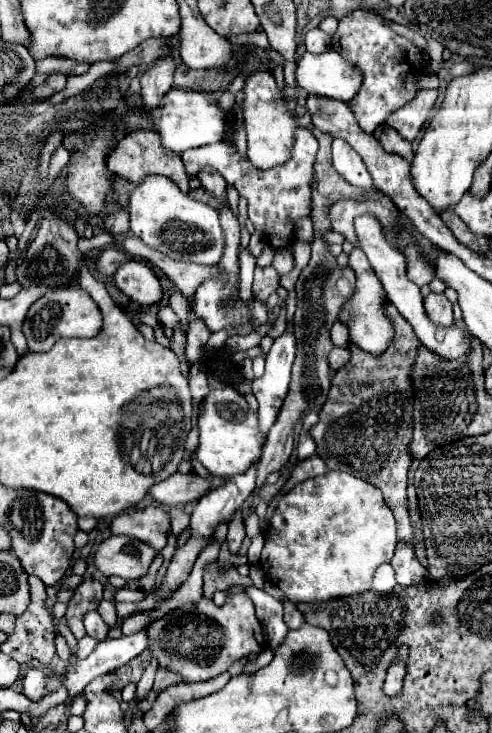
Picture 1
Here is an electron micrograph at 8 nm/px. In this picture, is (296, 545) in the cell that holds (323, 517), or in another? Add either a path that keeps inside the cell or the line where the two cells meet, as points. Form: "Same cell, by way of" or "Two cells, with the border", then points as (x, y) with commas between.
Same cell, by way of (309, 541), (309, 550), (297, 547)

